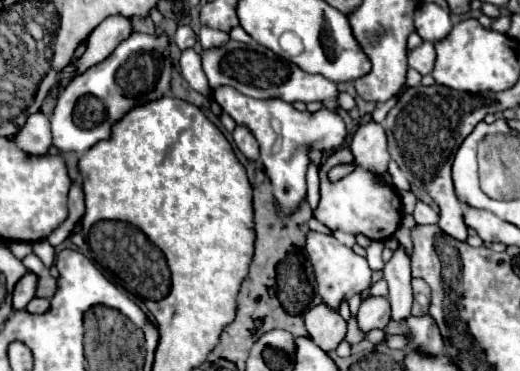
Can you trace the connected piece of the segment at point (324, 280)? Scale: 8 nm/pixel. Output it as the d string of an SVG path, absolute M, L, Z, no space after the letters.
M309 231L305 237L303 255L305 255L305 261L311 263L311 269L313 269L315 293L321 297L321 303L333 311L339 309L341 301L349 301L355 293L363 293L365 289L371 287L371 269L367 265L367 259L357 255L351 247L339 243L333 235Z

